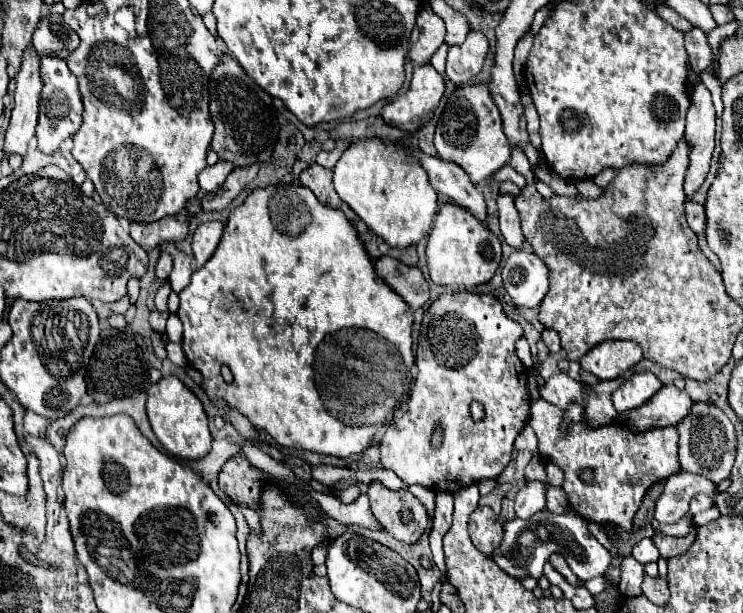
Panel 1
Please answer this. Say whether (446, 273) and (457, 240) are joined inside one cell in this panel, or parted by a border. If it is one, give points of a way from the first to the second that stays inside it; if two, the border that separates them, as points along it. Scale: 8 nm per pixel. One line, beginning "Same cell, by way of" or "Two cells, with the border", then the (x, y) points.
Same cell, by way of (451, 257)

